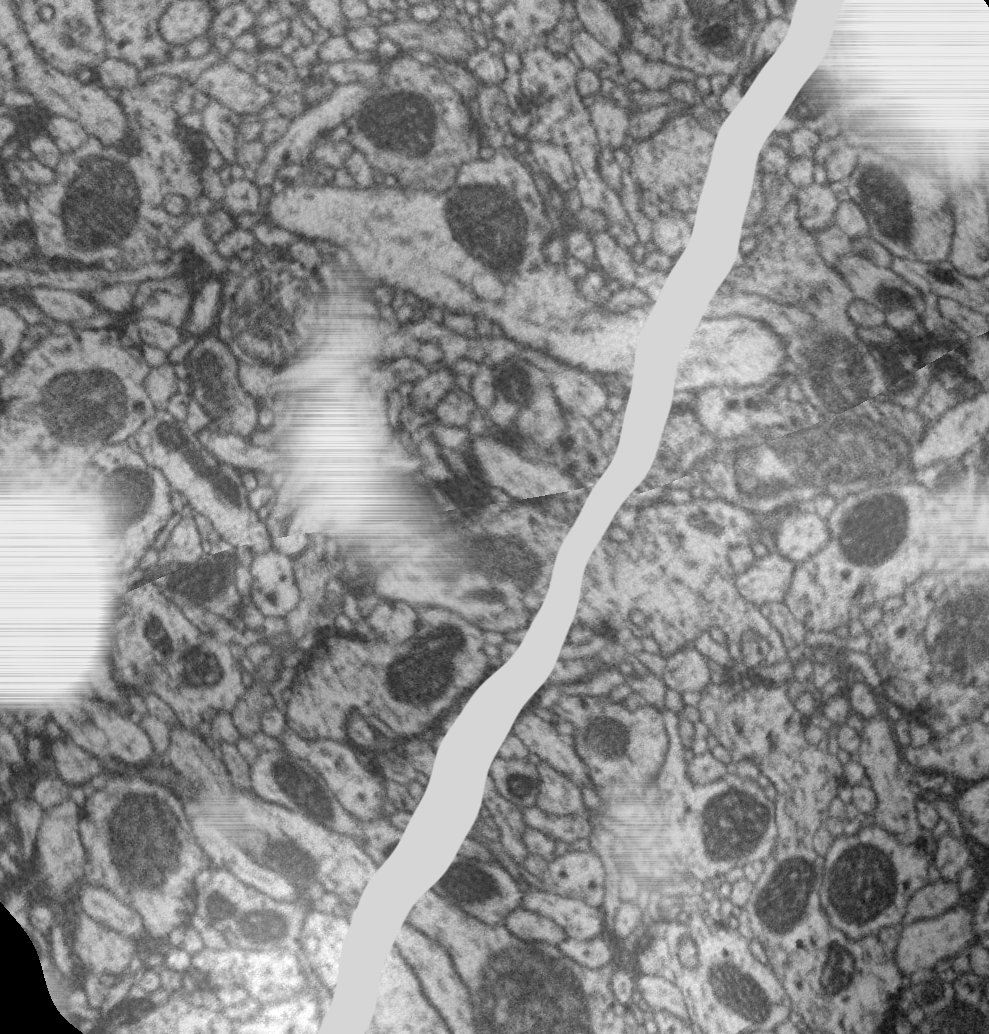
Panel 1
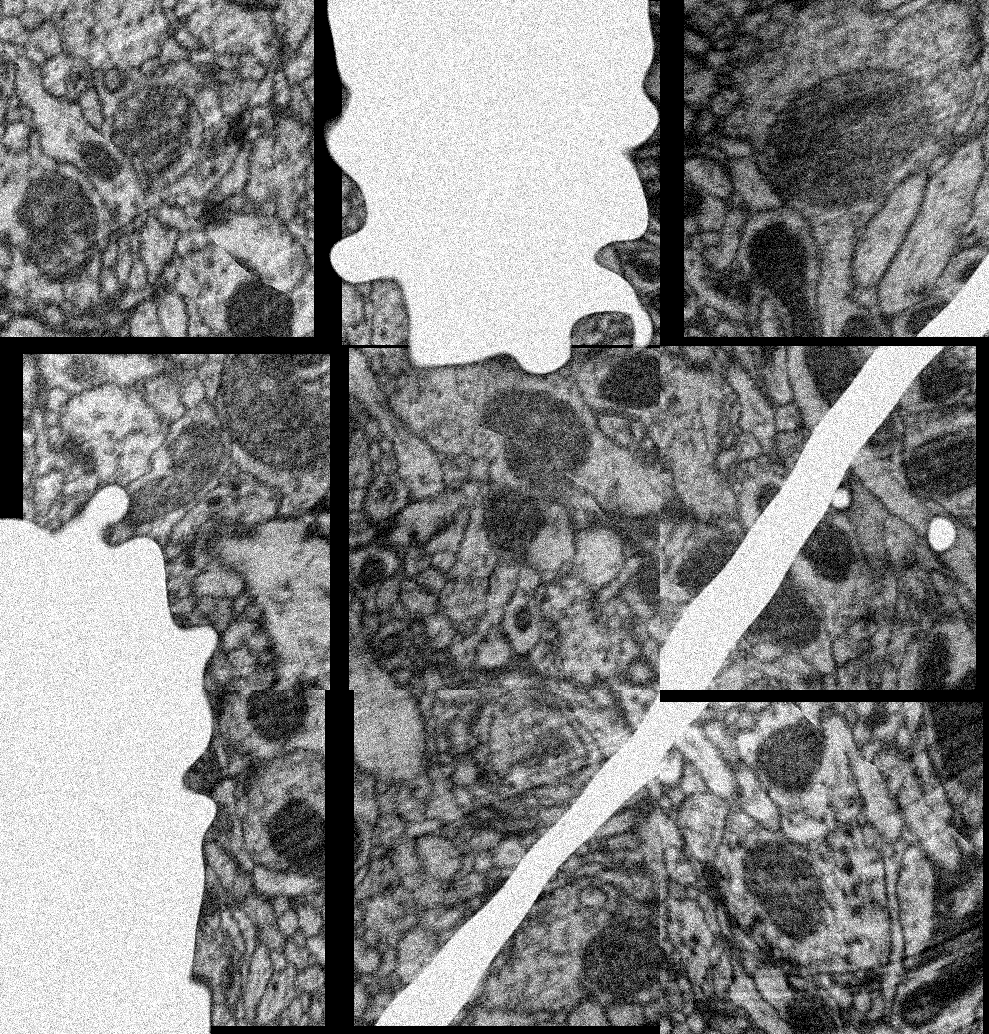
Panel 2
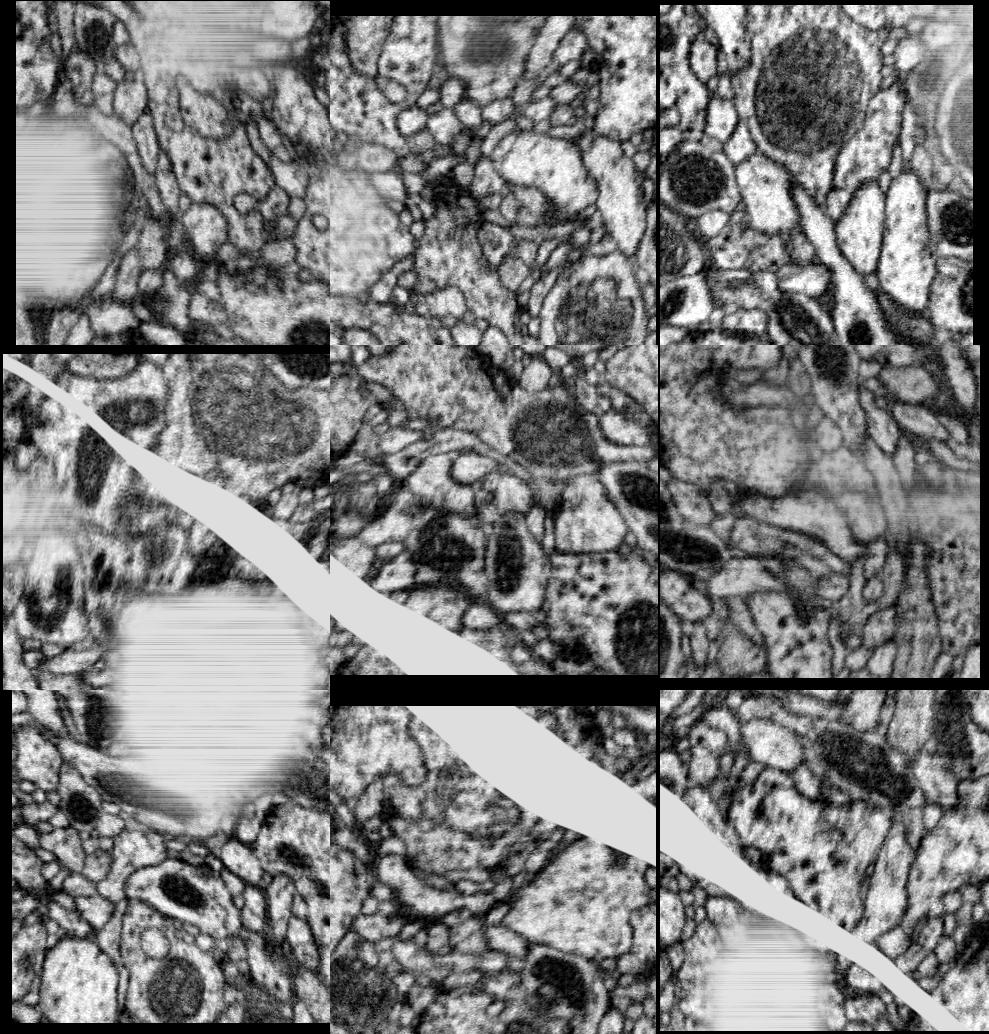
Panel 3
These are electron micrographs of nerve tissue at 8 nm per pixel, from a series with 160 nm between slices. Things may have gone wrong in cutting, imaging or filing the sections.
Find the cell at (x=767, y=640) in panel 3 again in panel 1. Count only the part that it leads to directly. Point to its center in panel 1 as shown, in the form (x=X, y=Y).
(x=120, y=507)

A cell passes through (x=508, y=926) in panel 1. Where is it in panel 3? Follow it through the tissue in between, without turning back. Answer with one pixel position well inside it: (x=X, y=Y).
(x=723, y=119)

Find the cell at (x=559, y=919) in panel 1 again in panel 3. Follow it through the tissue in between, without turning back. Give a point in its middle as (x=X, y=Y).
(x=650, y=73)

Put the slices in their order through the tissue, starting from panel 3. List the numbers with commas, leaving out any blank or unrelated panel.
3, 2, 1

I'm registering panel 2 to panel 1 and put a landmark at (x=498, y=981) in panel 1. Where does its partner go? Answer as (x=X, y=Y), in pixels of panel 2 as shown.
(x=853, y=177)

